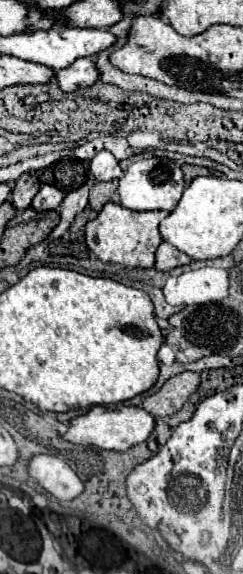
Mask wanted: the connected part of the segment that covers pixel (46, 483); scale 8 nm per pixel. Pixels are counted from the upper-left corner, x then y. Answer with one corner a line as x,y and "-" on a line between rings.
34,455
28,461
28,473
58,501
74,499
82,493
84,483
72,467
56,455

